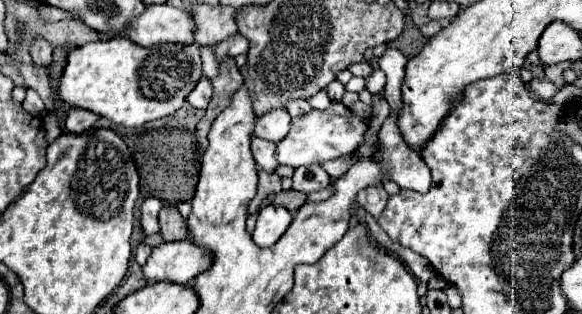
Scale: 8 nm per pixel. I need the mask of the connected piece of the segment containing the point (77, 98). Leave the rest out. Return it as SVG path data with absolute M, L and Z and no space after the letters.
M123 37L87 43L69 53L59 79L61 103L85 109L123 127L141 127L181 109L189 91L201 79L199 45L141 47Z

